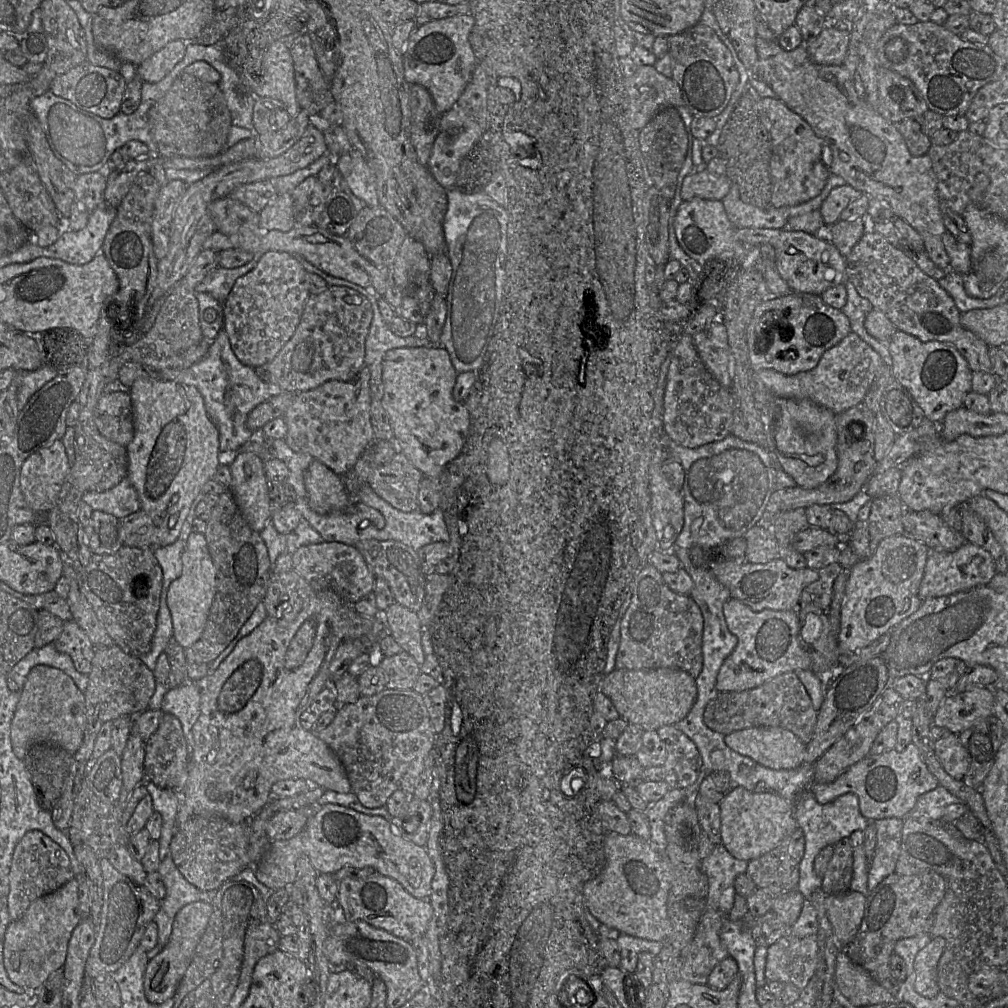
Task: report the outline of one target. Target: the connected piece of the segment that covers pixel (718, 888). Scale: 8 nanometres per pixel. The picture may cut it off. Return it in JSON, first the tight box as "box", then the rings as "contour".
{"box":[701,845,748,917],"contour":[[[716,845],[712,853],[702,860],[701,870],[707,876],[709,882],[709,893],[706,910],[719,910],[728,917],[733,905],[736,890],[734,882],[739,874],[746,873],[748,862],[735,858],[728,852],[724,845]]]}

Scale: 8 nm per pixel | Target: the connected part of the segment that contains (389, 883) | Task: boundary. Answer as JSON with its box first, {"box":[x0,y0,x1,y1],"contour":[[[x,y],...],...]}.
{"box":[338,873,433,941],"contour":[[[380,873],[366,878],[346,877],[340,880],[338,909],[345,920],[364,920],[410,941],[425,936],[433,916],[429,900],[413,896],[396,879]]]}

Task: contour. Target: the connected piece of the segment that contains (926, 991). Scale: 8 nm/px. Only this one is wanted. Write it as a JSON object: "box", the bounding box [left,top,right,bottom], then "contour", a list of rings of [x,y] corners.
{"box":[914,938,946,998],"contour":[[[933,938],[915,957],[914,989],[923,997],[935,998],[940,992],[937,972],[938,963],[944,953],[945,946],[946,940],[944,938]]]}

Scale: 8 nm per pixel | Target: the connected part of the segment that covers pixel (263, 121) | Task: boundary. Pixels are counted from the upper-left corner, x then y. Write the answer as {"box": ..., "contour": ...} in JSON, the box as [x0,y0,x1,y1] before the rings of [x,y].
{"box":[253,97,292,135],"contour":[[[258,97],[254,104],[253,124],[256,135],[285,127],[292,117],[285,104],[271,97]]]}

